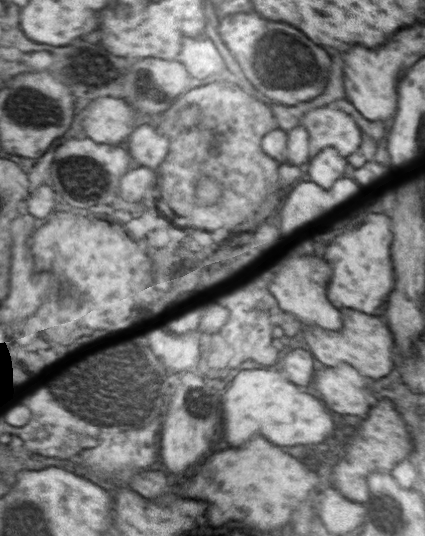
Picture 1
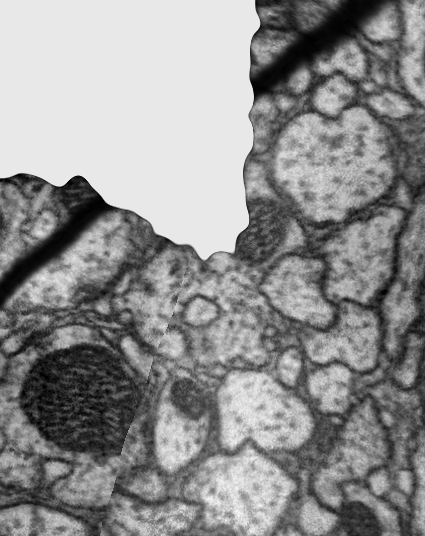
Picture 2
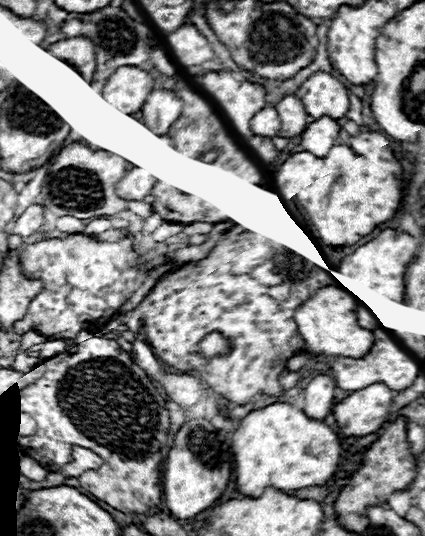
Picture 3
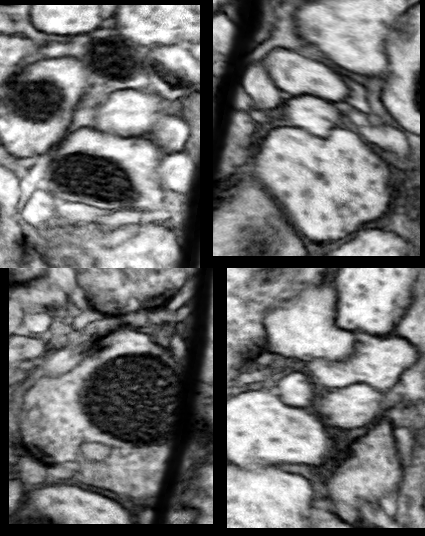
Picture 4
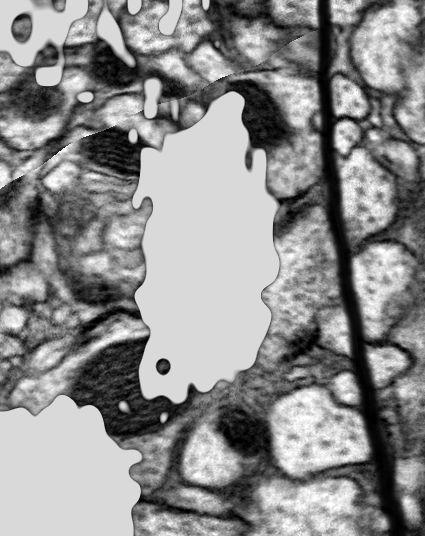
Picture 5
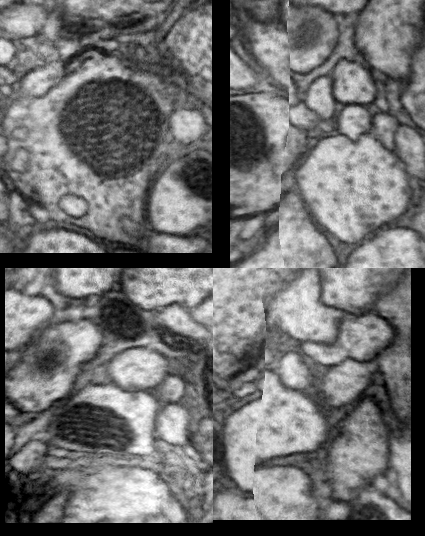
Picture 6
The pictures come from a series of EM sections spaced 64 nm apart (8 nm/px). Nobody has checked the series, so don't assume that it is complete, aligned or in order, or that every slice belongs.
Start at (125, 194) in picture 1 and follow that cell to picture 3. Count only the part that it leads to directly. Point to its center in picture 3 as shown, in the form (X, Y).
(139, 181)

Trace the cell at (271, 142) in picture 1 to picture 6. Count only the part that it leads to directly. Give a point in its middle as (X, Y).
(301, 117)

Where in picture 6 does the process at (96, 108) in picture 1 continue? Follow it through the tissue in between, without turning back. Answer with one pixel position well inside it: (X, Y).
(138, 369)

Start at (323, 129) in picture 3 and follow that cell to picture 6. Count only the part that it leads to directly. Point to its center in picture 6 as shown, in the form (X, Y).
(356, 121)

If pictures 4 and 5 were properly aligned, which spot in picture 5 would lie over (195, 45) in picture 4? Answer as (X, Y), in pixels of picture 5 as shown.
(188, 55)

